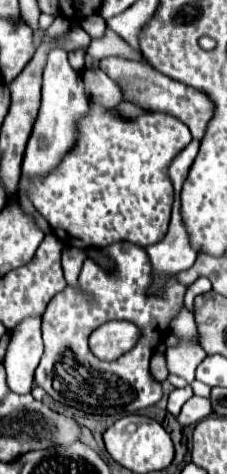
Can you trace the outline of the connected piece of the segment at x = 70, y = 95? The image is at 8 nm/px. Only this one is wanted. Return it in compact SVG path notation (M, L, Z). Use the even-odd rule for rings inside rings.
M51 48L47 54L47 64L43 70L43 90L41 90L41 108L33 126L33 132L27 142L23 158L25 176L41 176L51 172L61 156L75 146L77 140L77 120L83 118L89 110L89 100L85 96L81 74L77 74L67 60L67 52L61 48Z

